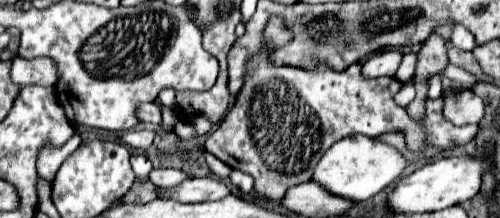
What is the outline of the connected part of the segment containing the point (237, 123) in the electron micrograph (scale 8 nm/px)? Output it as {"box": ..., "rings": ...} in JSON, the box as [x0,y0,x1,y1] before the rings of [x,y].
{"box":[207,16,481,200],"rings":[[[271,16],[267,28],[265,28],[265,50],[257,56],[253,56],[247,64],[247,76],[245,84],[241,90],[241,96],[237,96],[235,106],[227,112],[227,118],[213,130],[207,138],[207,150],[229,164],[235,170],[241,170],[249,174],[255,184],[253,192],[257,192],[263,198],[271,200],[281,200],[283,192],[287,188],[297,186],[301,182],[311,180],[311,170],[315,170],[315,162],[323,156],[323,152],[335,144],[337,140],[353,134],[365,134],[365,136],[381,136],[385,132],[395,132],[403,130],[407,134],[407,144],[411,150],[419,152],[423,150],[425,142],[429,146],[437,146],[447,150],[453,144],[467,144],[471,142],[477,132],[481,130],[481,124],[465,124],[465,126],[453,126],[443,118],[443,100],[427,100],[427,114],[425,120],[419,124],[409,114],[405,108],[397,106],[393,96],[401,88],[401,84],[395,78],[375,78],[375,80],[363,80],[361,78],[361,64],[353,64],[343,72],[331,72],[327,66],[319,66],[315,72],[305,72],[299,68],[289,68],[289,66],[273,66],[267,62],[267,52],[273,48],[279,48],[291,40],[291,32],[285,28],[281,18]]]}

